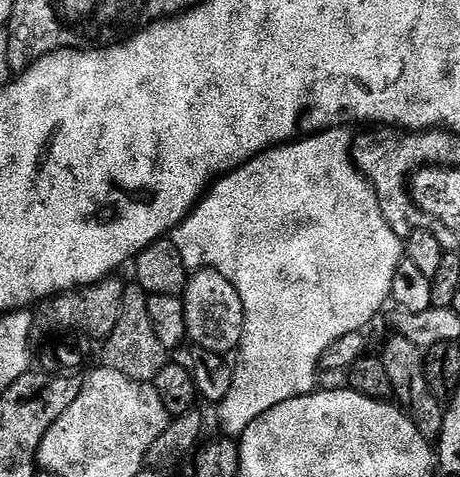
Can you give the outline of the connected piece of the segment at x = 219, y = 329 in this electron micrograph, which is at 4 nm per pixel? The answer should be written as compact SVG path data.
M196 269L187 278L182 298L190 344L199 345L205 351L234 354L243 338L243 304L233 283L216 269Z

